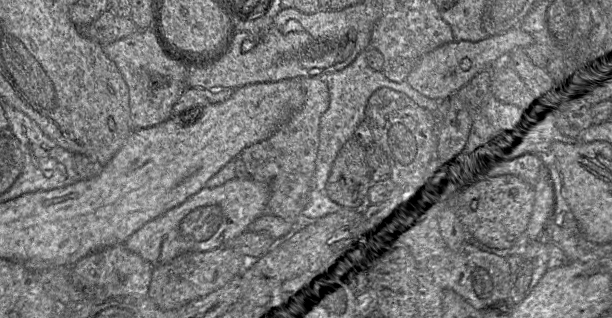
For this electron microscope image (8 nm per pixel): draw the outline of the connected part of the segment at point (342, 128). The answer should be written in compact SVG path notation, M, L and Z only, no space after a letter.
M366 51L361 52L355 60L337 72L323 77L329 90L329 107L323 113L319 126L319 146L315 162L315 172L311 178L311 192L309 202L301 213L302 220L315 220L339 211L339 204L333 202L327 195L326 183L339 151L344 144L354 136L356 127L365 120L365 109L370 96L379 88L387 87L405 93L419 106L435 113L440 100L429 98L410 86L407 81L394 82L389 80L382 71L372 69L366 59Z

